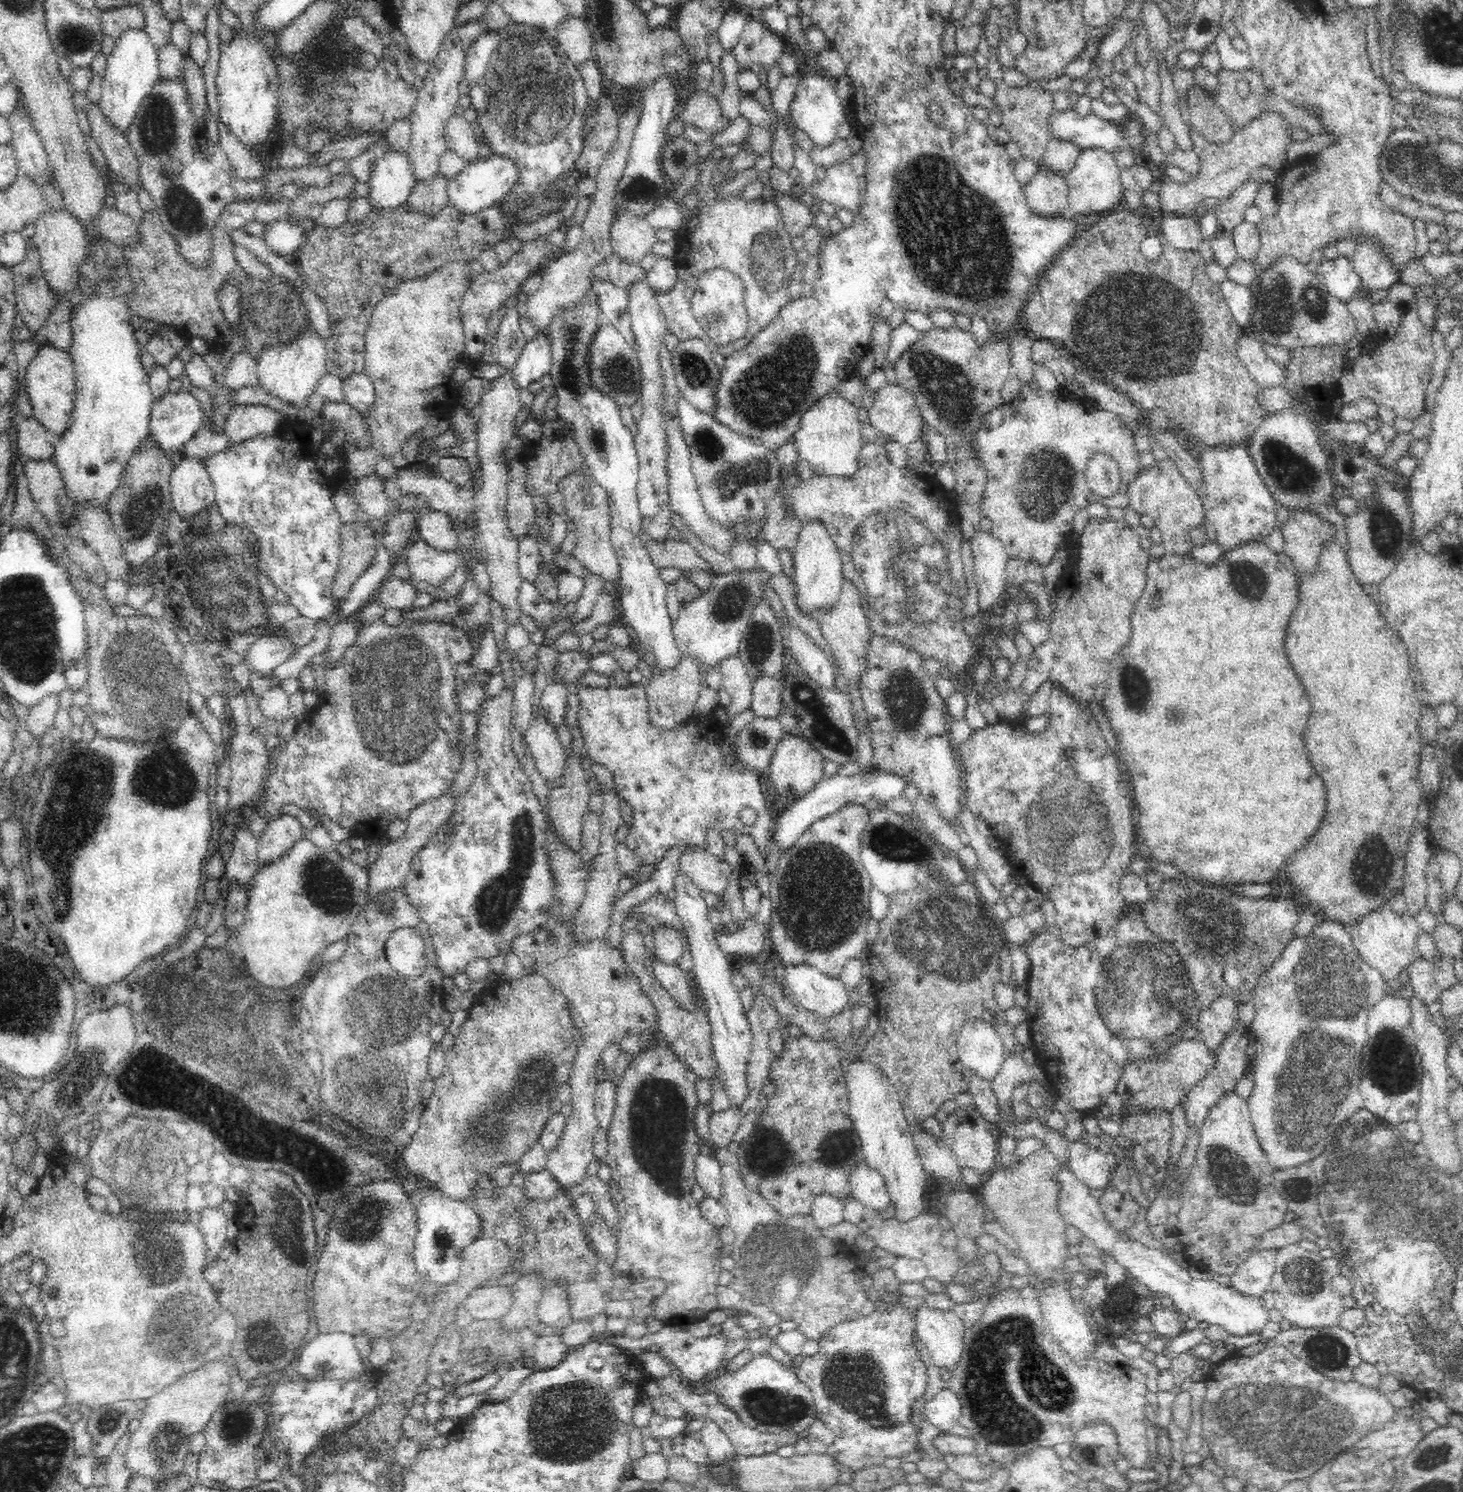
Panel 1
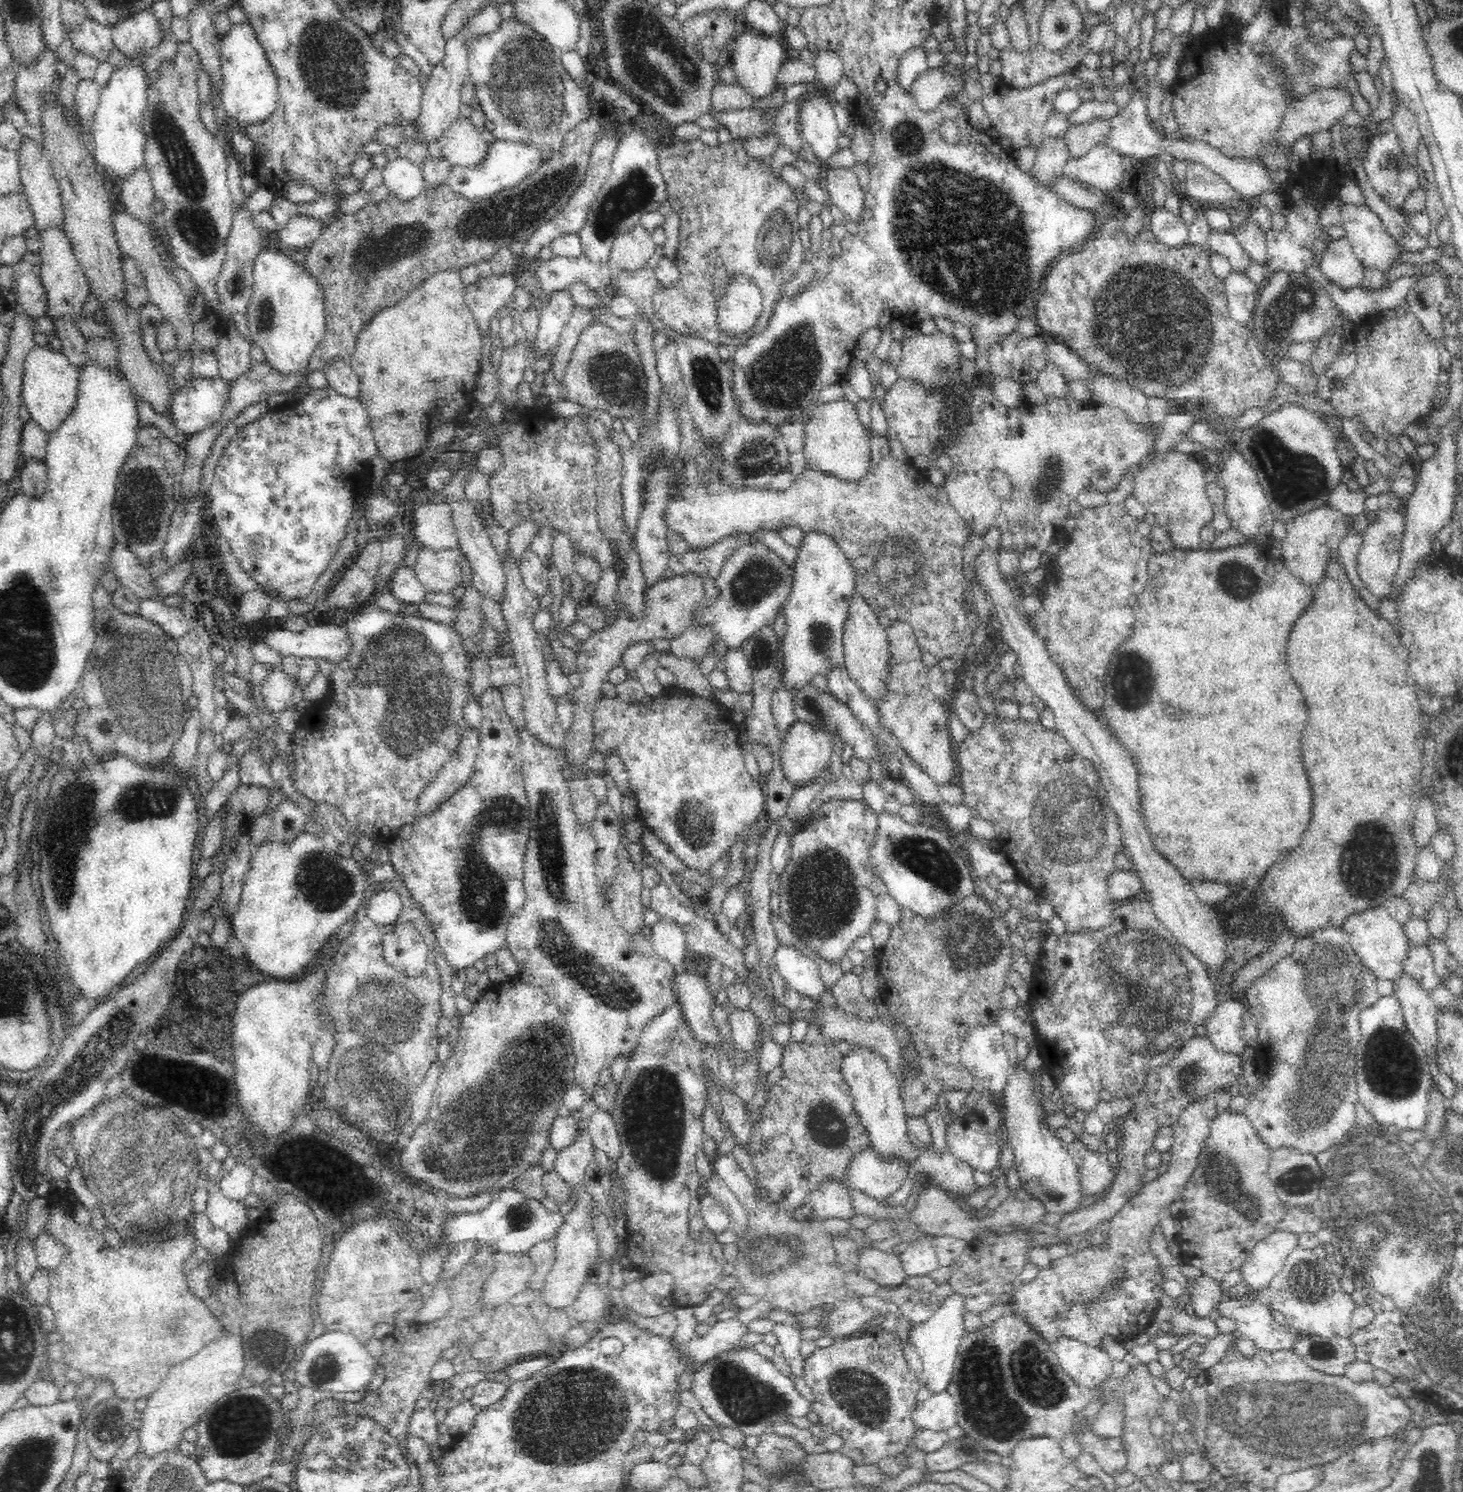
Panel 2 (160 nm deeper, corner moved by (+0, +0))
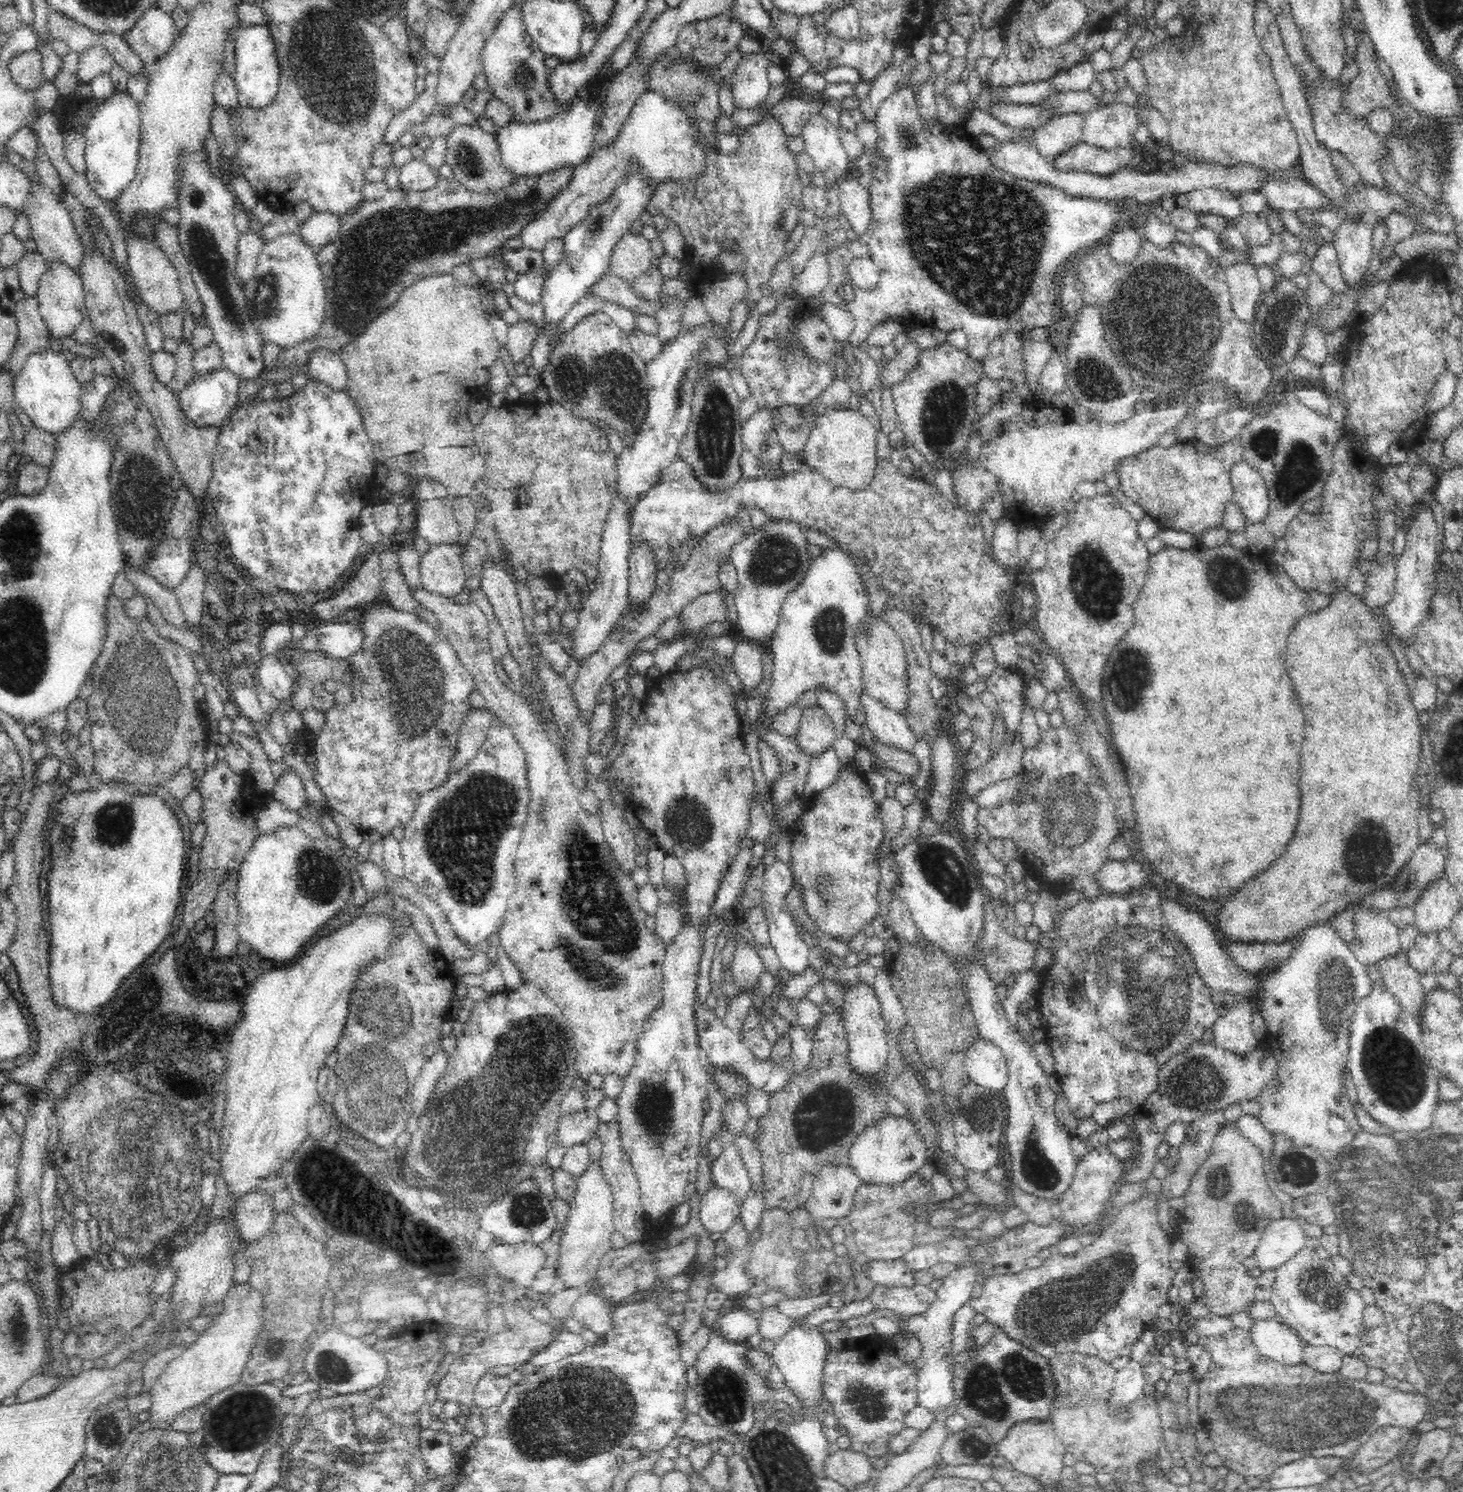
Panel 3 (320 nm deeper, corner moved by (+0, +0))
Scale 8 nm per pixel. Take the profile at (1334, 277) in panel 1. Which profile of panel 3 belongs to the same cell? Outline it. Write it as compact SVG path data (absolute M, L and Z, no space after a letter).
M1341 222L1331 244L1337 253L1338 270L1346 284L1364 278L1372 259L1373 226L1368 222Z

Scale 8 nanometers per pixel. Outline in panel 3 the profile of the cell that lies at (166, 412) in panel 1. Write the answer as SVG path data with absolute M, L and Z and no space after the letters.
M224 368L192 379L179 395L180 406L186 421L196 429L222 425L238 406L239 383L240 379Z

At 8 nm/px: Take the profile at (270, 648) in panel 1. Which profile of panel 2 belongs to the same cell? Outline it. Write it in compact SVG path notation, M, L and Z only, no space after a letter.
M330 623L316 624L299 633L284 628L270 630L259 641L280 658L317 658L336 664L349 651L345 627Z

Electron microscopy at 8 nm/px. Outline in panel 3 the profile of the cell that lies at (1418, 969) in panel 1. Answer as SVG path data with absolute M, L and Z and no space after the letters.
M1422 933L1417 944L1405 951L1409 965L1422 974L1433 974L1436 958L1442 950L1438 934Z

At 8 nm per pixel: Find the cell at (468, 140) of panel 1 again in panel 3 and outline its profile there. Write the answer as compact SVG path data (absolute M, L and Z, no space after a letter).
M456 125L444 136L447 142L446 163L452 167L456 181L474 191L502 190L502 186L514 184L511 174L507 174L499 164L499 150L495 135L474 125Z

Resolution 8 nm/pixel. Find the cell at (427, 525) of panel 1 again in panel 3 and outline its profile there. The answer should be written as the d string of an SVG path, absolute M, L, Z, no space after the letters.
M449 497L416 500L417 523L412 535L420 535L430 546L454 545L461 536Z

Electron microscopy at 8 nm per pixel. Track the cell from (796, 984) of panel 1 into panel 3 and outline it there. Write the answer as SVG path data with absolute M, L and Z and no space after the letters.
M775 860L774 864L764 872L764 893L765 902L763 909L765 910L765 918L770 936L769 946L774 948L774 952L778 954L780 960L780 969L786 970L789 976L800 976L806 972L808 968L808 945L802 940L798 930L799 925L793 916L788 913L786 904L786 895L794 884L794 878L790 866L782 860Z

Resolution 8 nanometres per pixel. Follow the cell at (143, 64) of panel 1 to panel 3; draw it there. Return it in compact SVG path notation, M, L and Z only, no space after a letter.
M118 87L110 96L100 100L94 116L89 120L84 137L86 137L84 174L87 182L100 198L115 200L136 178L140 158L140 138L142 138L141 102L132 97L128 88L120 89Z

